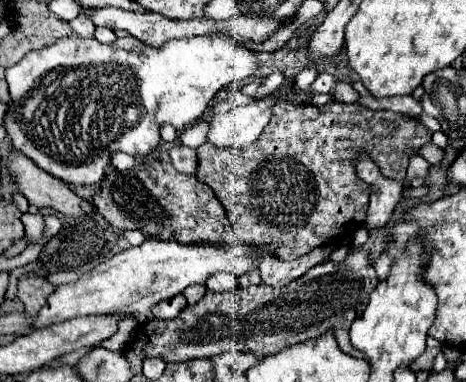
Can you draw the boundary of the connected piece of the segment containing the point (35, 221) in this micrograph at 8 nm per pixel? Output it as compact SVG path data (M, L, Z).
M23 214L21 222L25 224L25 234L27 238L33 242L39 242L41 240L41 234L43 234L43 216L41 214Z

